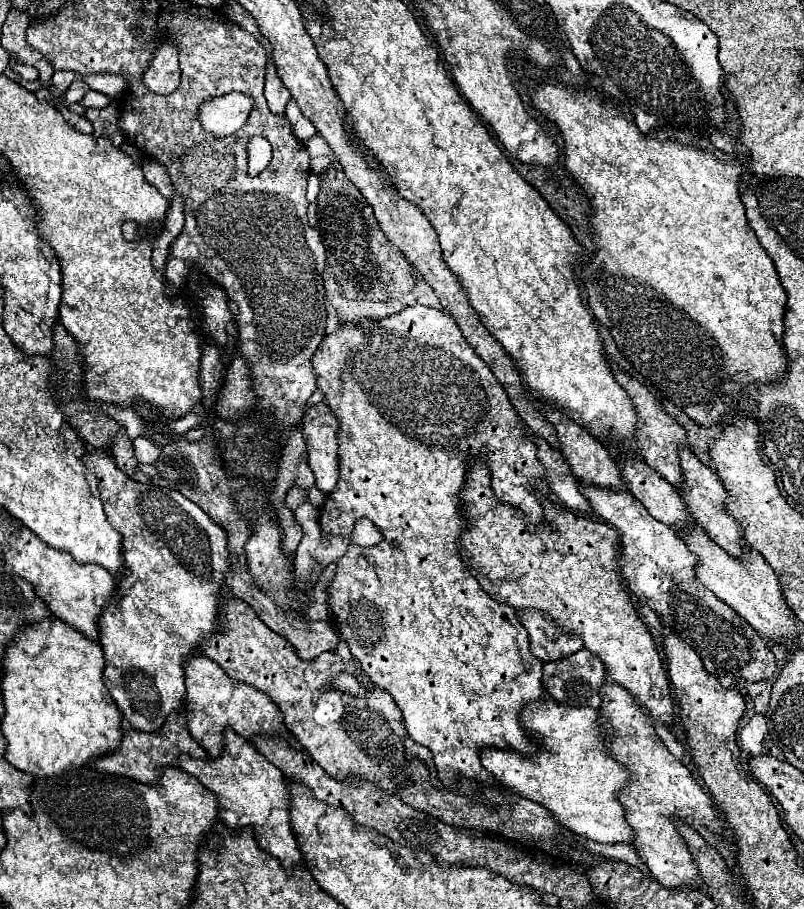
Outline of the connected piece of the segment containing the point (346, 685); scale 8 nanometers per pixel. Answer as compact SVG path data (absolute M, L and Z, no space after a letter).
M345 673L339 675L339 677L335 679L335 687L341 689L341 691L349 691L351 695L363 695L363 693L365 693L365 689L363 689L363 687L357 683L357 679L355 679L353 675L349 675L349 673L347 673L347 675L345 675Z

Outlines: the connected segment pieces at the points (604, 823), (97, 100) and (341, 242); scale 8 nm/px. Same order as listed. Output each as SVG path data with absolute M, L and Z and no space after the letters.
M541 697L521 713L527 733L539 737L541 751L535 757L521 759L517 751L483 749L481 763L501 785L553 811L555 819L571 833L611 845L633 843L635 831L627 825L623 805L619 805L619 791L627 785L631 769L621 767L607 753L611 729L597 723L599 717L599 709L571 707Z
M89 91L89 93L81 99L81 103L83 103L85 107L103 109L103 107L107 107L107 105L111 103L111 97L107 97L105 93L99 93L99 91Z
M333 167L327 177L321 179L321 193L317 197L319 205L319 221L317 227L321 229L325 251L333 251L333 261L337 259L337 267L341 267L341 273L335 273L343 277L347 283L359 283L365 287L367 295L373 295L375 289L375 305L379 299L389 297L391 309L407 309L409 305L421 303L427 307L437 307L439 299L431 285L417 279L413 273L413 265L405 261L403 253L387 241L383 231L377 225L377 219L373 217L373 209L367 205L365 197L359 193L359 189L347 181L341 167Z

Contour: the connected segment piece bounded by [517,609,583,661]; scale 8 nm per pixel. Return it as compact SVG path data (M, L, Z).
M519 609L517 617L529 631L531 653L541 661L559 661L583 647L583 643L579 643L575 637L559 635L559 629L553 625L553 621L547 621L541 611Z

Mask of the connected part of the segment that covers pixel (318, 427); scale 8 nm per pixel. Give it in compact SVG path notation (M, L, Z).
M317 403L303 417L303 435L307 441L307 461L323 493L333 493L339 483L339 423L327 403Z

